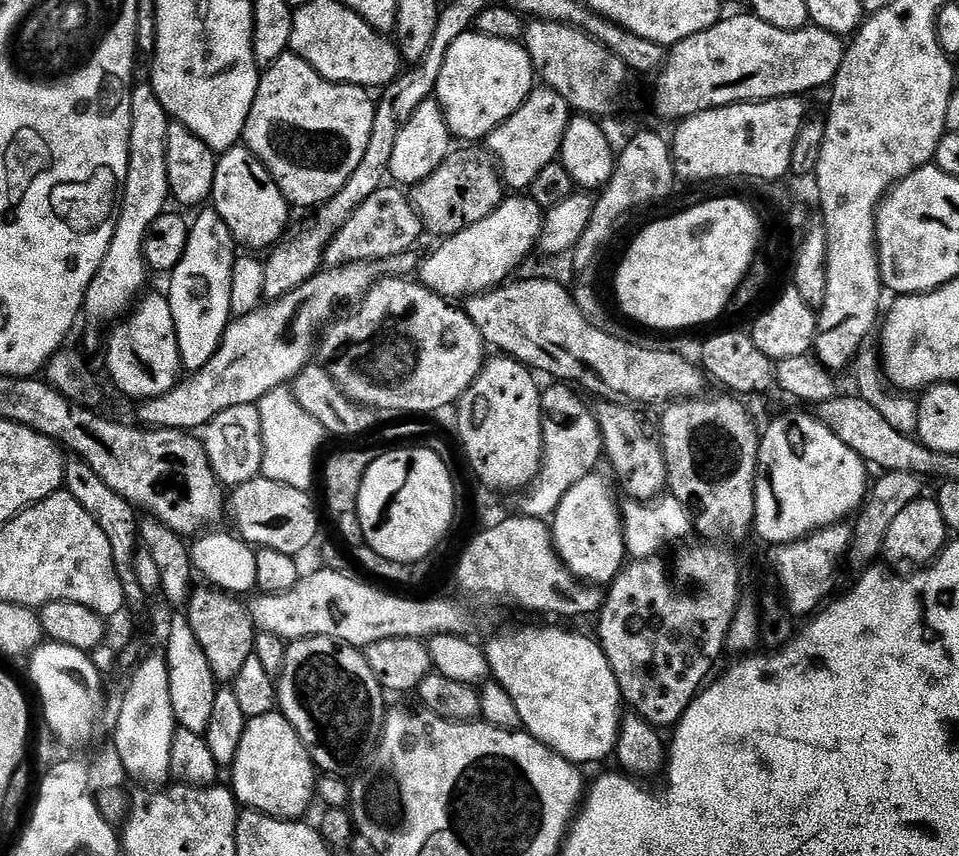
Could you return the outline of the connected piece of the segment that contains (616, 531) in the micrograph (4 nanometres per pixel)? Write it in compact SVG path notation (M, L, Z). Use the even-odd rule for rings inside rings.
M593 472L566 492L552 516L554 544L565 564L574 572L596 572L599 585L607 585L619 576L627 552L623 513L606 479Z

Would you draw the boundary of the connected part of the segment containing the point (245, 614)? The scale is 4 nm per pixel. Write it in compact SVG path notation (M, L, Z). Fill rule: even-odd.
M212 586L204 587L206 588L195 587L191 591L184 618L211 663L215 678L232 680L239 674L248 656L255 653L254 640L258 638L258 632L254 628L245 601L230 595L227 591Z

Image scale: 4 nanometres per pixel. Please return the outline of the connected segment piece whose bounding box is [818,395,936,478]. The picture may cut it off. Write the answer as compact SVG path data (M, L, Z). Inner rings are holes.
M860 395L822 401L818 405L818 417L831 432L838 434L838 438L842 438L842 442L846 442L846 446L850 446L859 456L863 456L869 465L874 466L878 460L880 463L876 465L877 469L880 469L883 464L896 464L896 468L904 468L904 464L912 464L912 468L920 468L917 477L936 478L935 454L930 450L924 452L926 446L923 444L916 448L920 442L918 439L899 433Z

